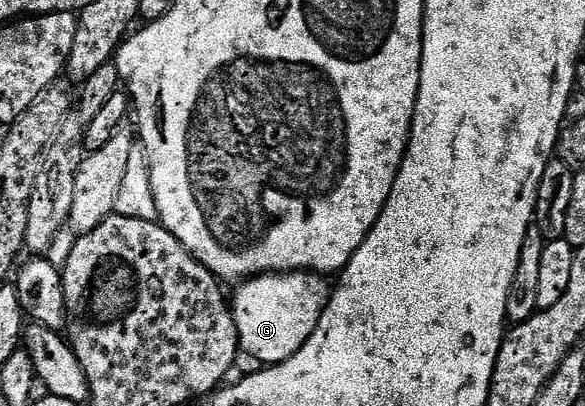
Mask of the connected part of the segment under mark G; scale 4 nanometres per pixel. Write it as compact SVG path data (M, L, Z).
M297 271L294 273L261 273L258 277L247 278L239 286L240 290L230 301L232 318L238 327L240 348L249 353L261 366L277 365L290 355L294 355L314 335L314 327L318 327L318 319L322 319L322 311L326 307L330 296L330 281L327 276L311 271Z

